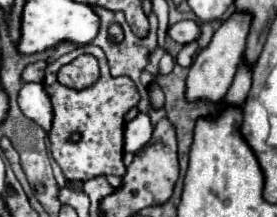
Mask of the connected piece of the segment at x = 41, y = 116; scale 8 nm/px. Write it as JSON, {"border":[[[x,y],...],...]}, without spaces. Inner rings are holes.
{"border":[[[24,83],[18,95],[18,105],[26,117],[36,121],[44,131],[50,131],[52,125],[52,105],[42,85]]]}

